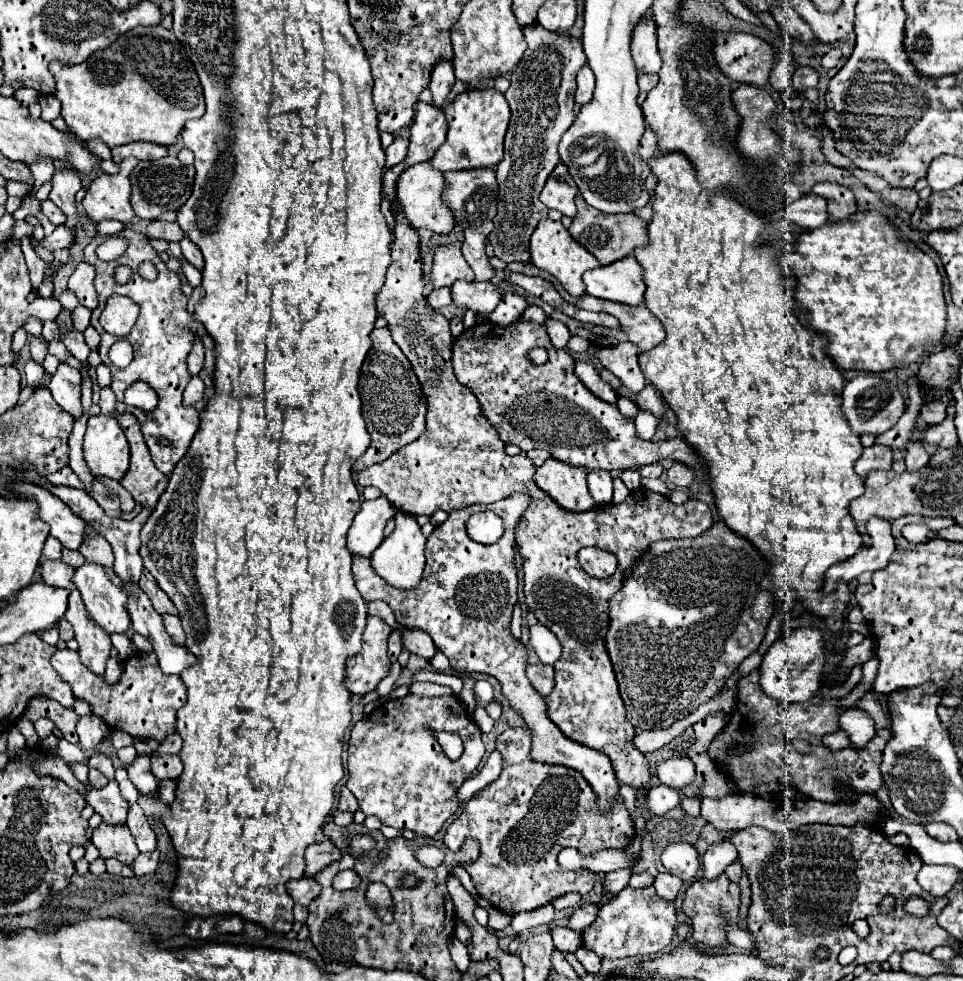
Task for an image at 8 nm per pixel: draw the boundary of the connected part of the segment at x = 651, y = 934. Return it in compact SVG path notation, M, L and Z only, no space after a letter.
M626 886L614 900L606 902L600 908L596 920L588 926L588 930L584 928L582 944L584 948L596 952L600 958L608 960L628 958L628 956L650 956L670 944L674 928L676 928L674 904L660 900L656 896L654 886L638 890Z

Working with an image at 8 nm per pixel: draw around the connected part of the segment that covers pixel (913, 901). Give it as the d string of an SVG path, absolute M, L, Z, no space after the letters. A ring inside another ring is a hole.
M913 896L906 902L904 909L910 915L921 918L928 914L929 903L920 896Z

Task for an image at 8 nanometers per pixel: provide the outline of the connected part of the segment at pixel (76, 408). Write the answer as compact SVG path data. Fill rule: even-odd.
M60 364L56 374L52 376L52 382L48 384L48 390L52 392L56 404L60 404L60 408L64 412L68 412L74 420L82 418L82 402L80 402L80 384L82 384L82 376L78 370Z

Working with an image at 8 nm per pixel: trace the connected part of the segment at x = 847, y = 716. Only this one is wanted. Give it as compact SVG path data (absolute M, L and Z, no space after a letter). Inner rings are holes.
M854 708L840 714L840 728L846 730L854 748L864 748L864 744L868 744L876 734L874 720L864 710Z

